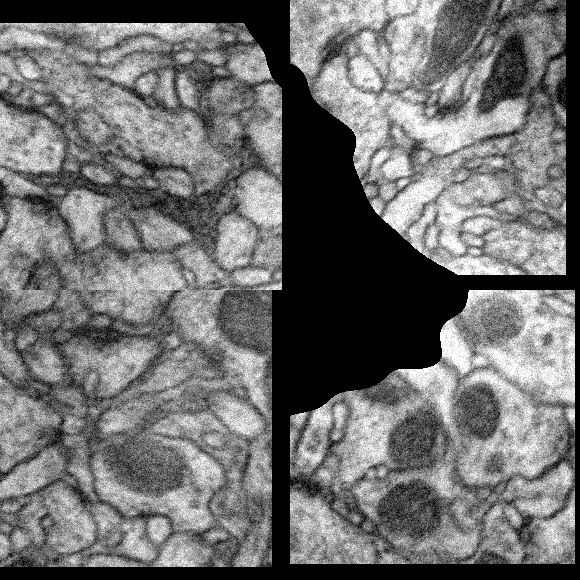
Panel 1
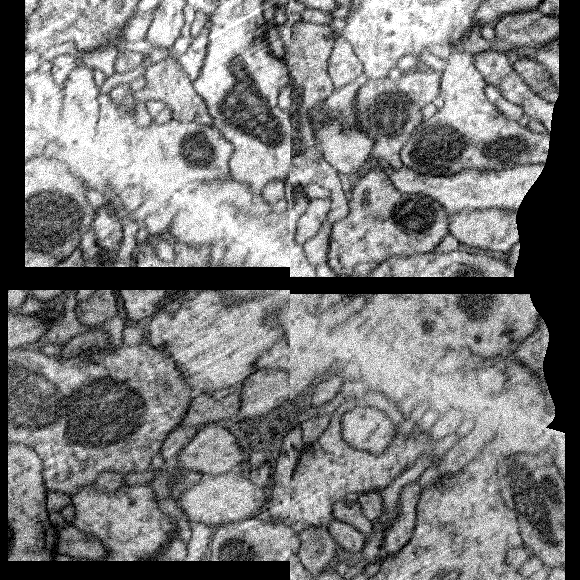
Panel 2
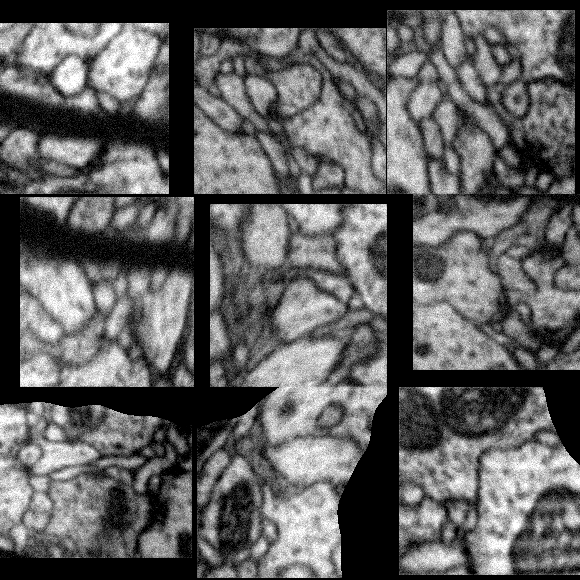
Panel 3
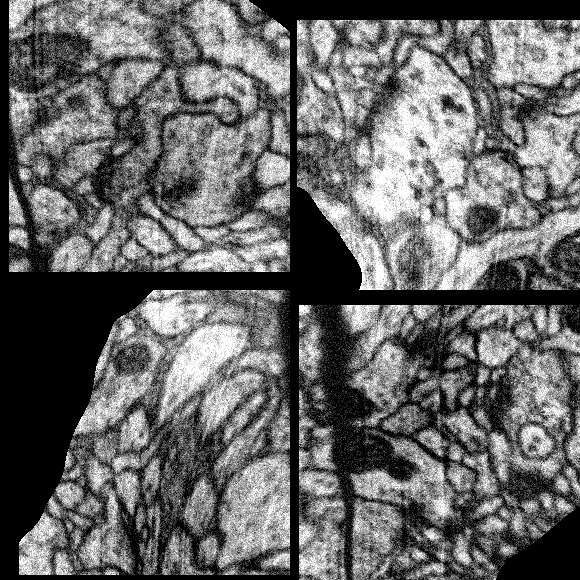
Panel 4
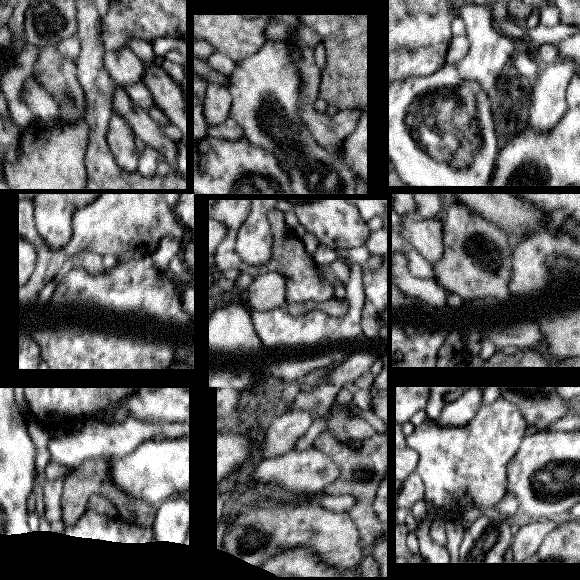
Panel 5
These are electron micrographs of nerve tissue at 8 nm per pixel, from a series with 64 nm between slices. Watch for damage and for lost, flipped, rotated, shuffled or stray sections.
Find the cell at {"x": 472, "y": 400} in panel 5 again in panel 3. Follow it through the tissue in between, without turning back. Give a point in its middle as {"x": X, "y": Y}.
{"x": 221, "y": 114}

